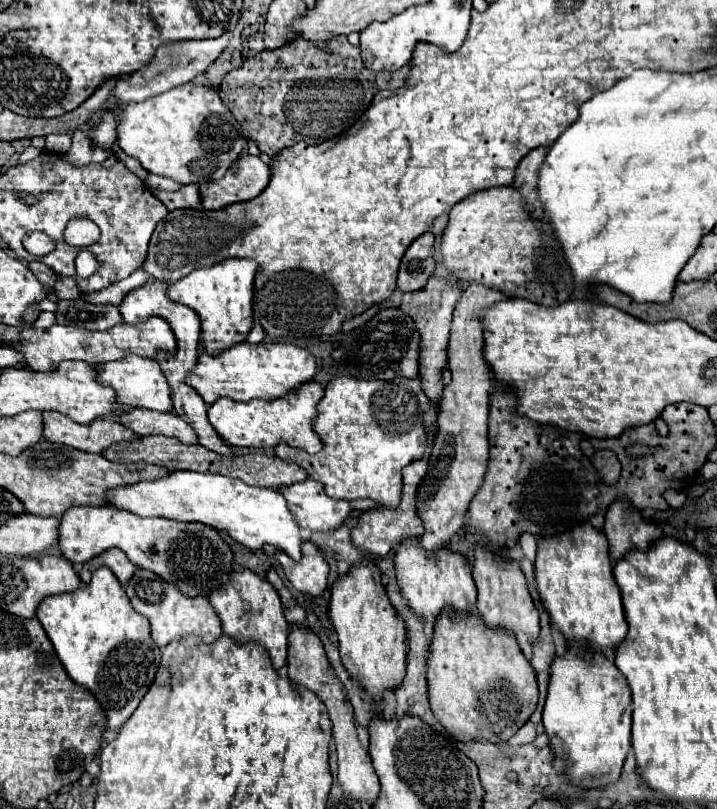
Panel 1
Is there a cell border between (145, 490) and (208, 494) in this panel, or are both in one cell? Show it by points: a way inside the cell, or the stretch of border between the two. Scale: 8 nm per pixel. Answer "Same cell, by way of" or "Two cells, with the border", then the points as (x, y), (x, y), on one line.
Same cell, by way of (191, 488)

